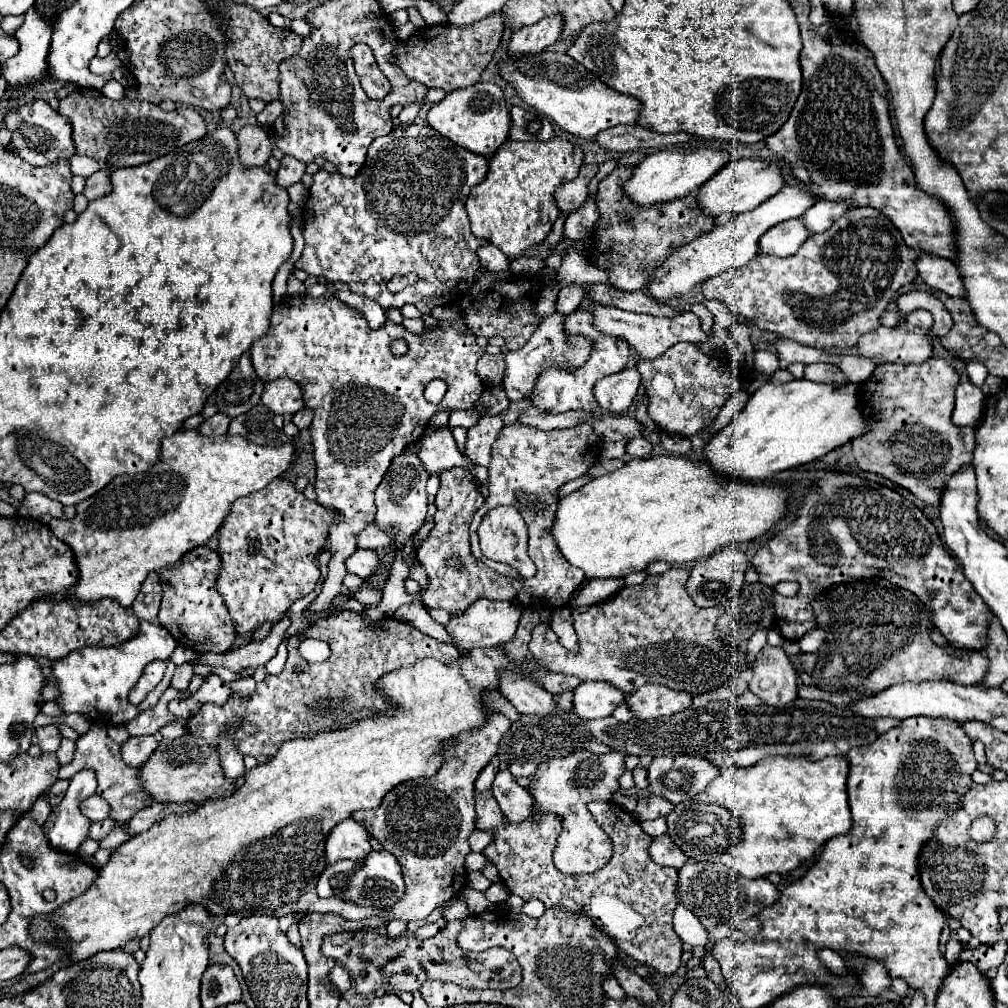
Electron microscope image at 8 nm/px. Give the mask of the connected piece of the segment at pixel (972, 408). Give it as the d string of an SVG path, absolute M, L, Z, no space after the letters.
M961 376L961 382L955 392L955 410L953 410L953 424L959 428L975 428L981 422L983 416L983 406L985 406L985 394L981 388L971 384L967 376Z

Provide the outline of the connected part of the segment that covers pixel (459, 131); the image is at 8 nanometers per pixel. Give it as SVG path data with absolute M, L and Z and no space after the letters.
M477 82L473 86L453 90L441 102L431 106L427 112L427 122L441 136L479 156L493 156L507 140L511 128L511 116L505 106L503 92L493 82Z

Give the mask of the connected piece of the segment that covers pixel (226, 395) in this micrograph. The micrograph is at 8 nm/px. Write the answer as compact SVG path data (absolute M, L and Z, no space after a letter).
M245 352L239 358L237 366L231 370L229 378L217 388L215 404L219 412L225 412L227 416L235 418L239 414L245 414L259 402L263 386L263 380L255 374L249 352Z

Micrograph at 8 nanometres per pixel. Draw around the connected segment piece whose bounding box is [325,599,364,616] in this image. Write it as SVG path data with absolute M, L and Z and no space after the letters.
M350 599L345 605L328 610L325 616L330 616L344 610L353 611L361 615L364 610L364 605L362 605L362 603L356 601L355 599Z

